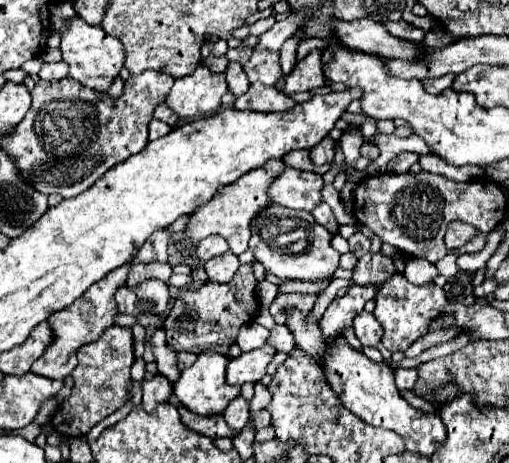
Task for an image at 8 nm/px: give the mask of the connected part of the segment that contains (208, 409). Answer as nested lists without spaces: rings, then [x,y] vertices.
[[[214,351],[200,353],[192,367],[182,369],[178,381],[174,383],[174,395],[192,413],[198,413],[198,415],[222,413],[226,409],[226,405],[240,393],[240,387],[230,387],[226,383],[226,377],[224,377],[226,375],[226,365],[228,365],[228,359],[214,353]]]

